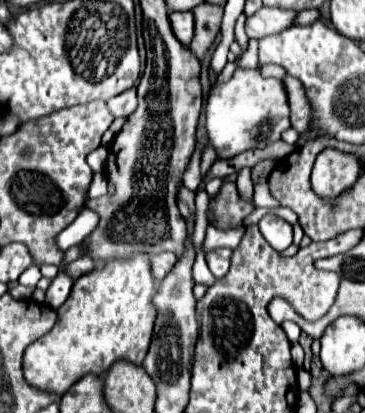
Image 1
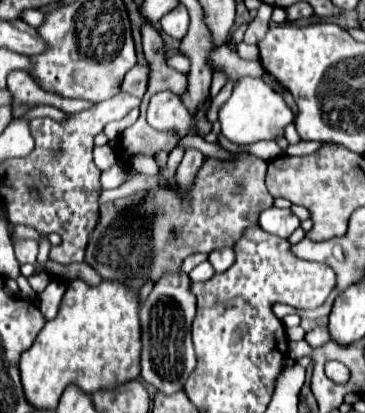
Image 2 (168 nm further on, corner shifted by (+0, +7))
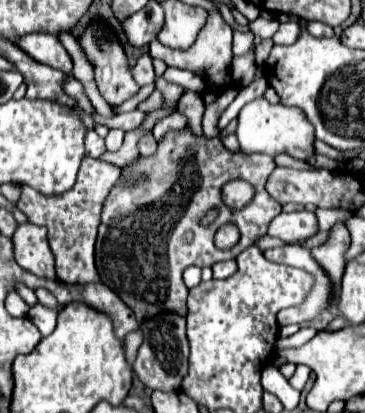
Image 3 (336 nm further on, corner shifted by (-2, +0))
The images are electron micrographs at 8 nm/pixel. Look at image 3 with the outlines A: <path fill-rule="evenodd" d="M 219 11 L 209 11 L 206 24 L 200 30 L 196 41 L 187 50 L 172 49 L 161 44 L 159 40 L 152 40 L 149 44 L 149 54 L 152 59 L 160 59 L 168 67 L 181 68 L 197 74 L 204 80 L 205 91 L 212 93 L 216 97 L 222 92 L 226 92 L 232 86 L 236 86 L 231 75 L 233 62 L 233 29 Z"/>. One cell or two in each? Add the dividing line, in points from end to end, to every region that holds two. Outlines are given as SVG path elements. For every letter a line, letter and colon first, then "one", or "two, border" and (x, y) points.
A: one

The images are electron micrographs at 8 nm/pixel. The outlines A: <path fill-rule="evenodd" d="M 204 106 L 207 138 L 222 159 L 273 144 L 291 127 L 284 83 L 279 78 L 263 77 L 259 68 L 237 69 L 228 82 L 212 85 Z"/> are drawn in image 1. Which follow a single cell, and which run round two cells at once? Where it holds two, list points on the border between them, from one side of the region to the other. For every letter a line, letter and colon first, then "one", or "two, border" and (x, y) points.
A: one

